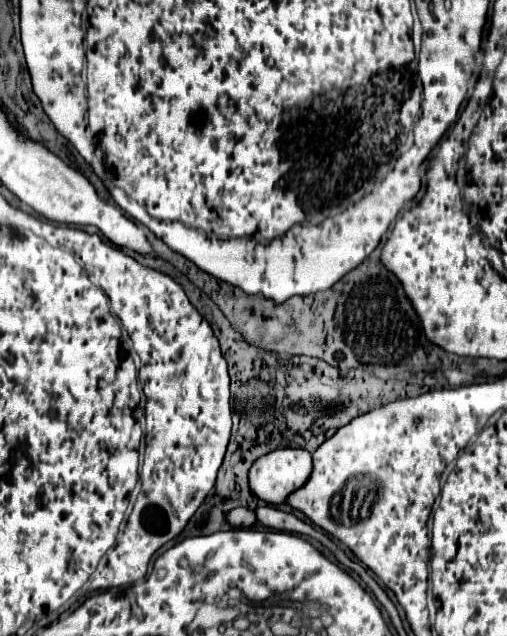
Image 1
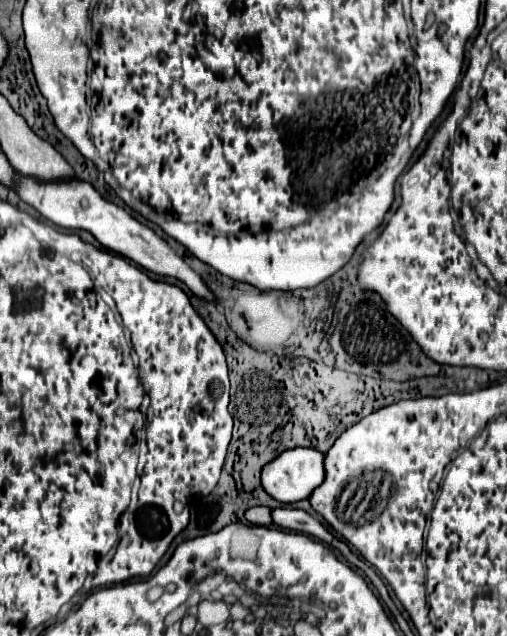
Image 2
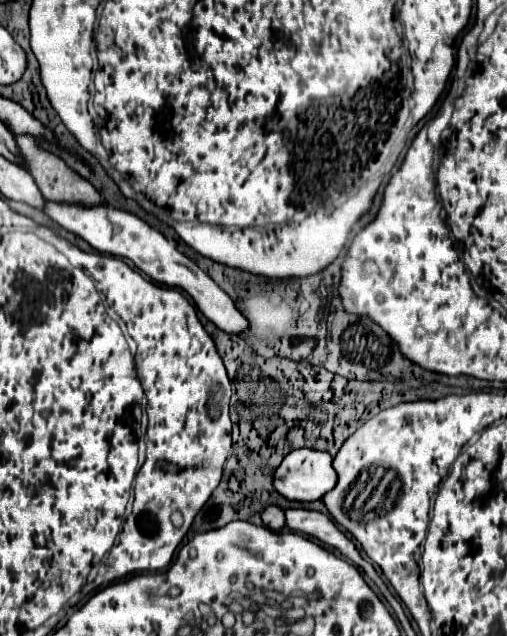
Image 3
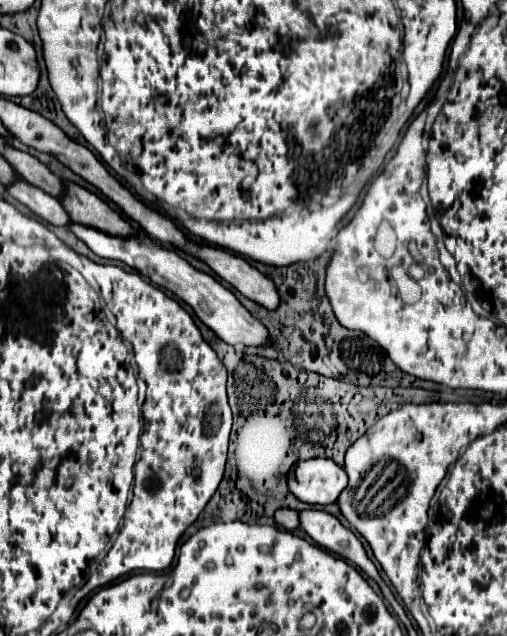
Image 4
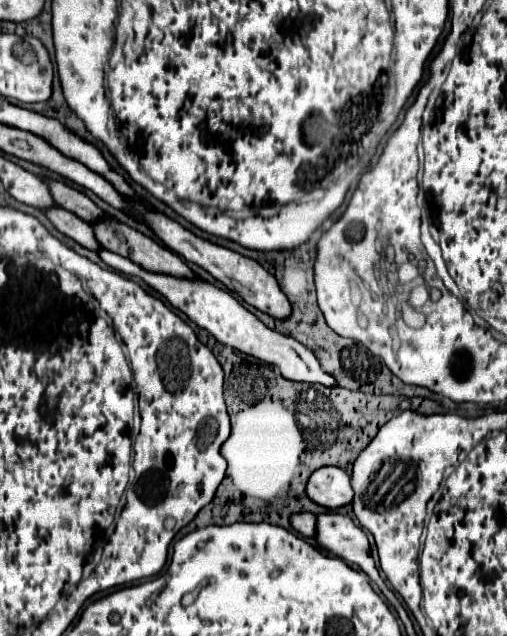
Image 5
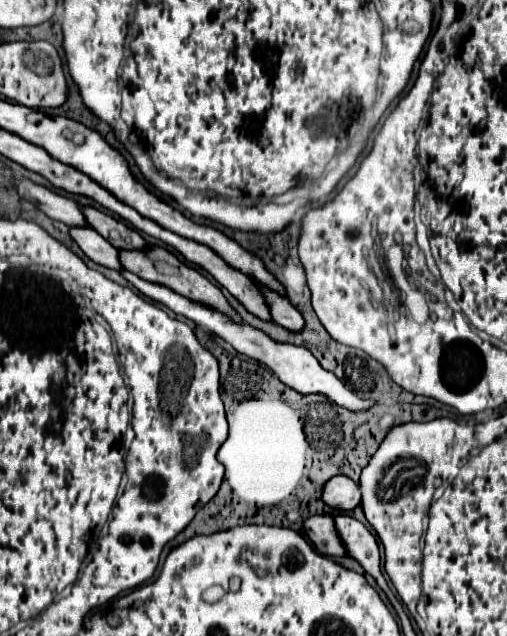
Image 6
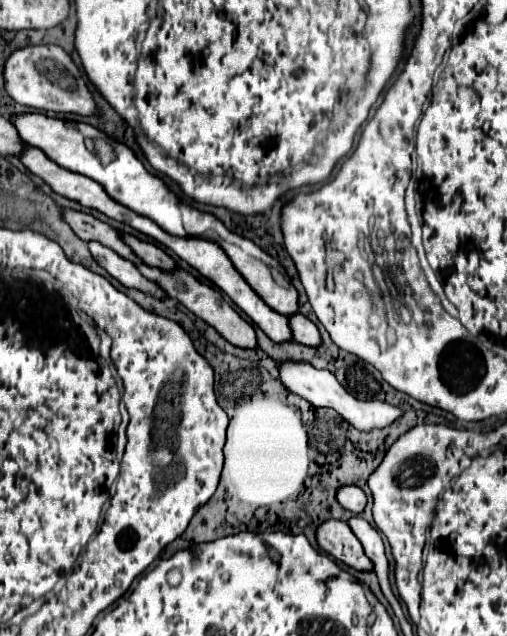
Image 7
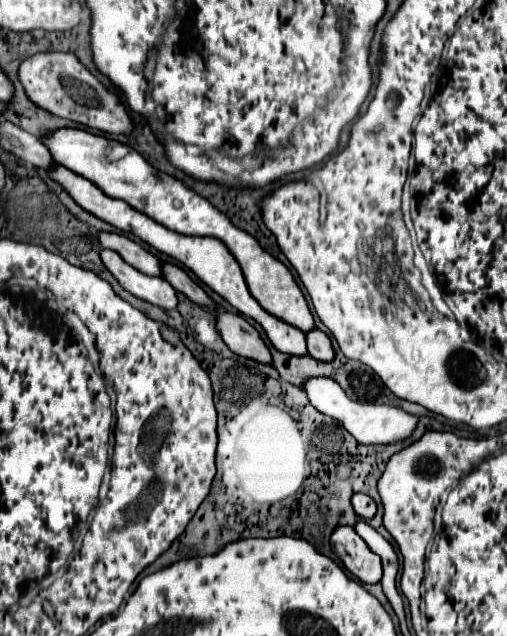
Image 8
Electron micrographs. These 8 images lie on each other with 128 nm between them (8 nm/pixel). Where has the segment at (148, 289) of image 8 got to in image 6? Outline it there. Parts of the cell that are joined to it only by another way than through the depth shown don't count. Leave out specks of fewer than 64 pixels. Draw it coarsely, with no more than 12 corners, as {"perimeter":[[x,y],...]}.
{"perimeter":[[88,226],[70,236],[88,258],[120,270],[116,248]]}

